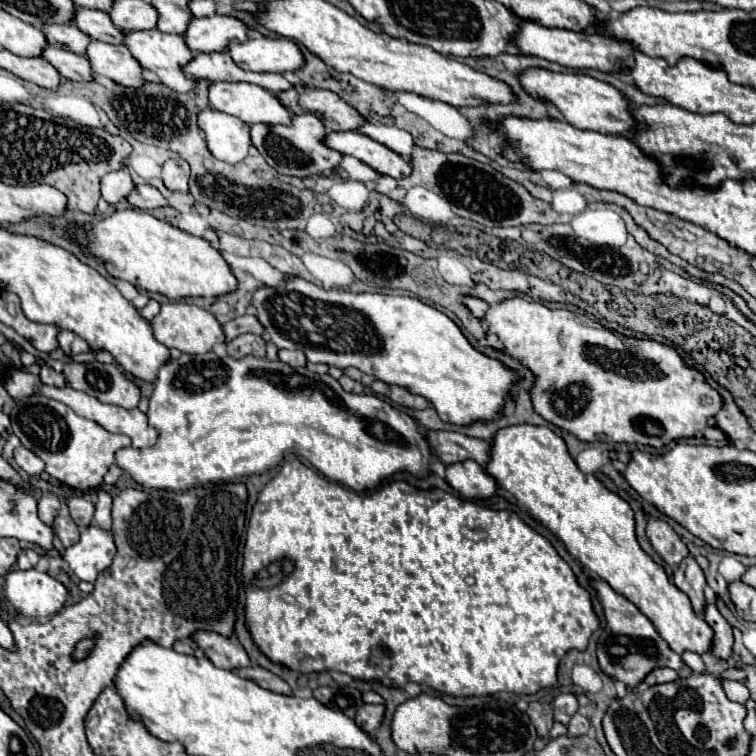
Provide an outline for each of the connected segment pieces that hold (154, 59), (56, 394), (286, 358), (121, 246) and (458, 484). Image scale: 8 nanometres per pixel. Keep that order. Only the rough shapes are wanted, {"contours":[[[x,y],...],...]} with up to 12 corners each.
{"contours":[[[126,32],[128,50],[156,78],[190,92],[196,58],[182,34]],[[40,384],[36,394],[70,406],[134,448],[156,444],[158,430],[138,408],[102,404],[70,386]],[[280,350],[278,358],[290,366],[306,366],[302,350]],[[144,210],[70,232],[134,286],[224,296],[222,252]],[[472,460],[446,466],[446,480],[472,500],[490,500],[498,482]]]}

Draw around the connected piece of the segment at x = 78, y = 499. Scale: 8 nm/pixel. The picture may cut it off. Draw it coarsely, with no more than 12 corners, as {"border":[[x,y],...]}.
{"border":[[82,496],[68,498],[78,528],[90,526],[94,504]]}

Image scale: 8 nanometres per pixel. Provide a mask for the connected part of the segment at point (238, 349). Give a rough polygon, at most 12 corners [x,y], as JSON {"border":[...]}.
{"border":[[240,334],[226,344],[232,358],[266,356],[266,340]]}

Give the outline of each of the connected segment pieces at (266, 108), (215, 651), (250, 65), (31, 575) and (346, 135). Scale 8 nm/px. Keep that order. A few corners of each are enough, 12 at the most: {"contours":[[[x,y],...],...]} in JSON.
{"contours":[[[214,82],[214,110],[250,126],[290,124],[276,94],[246,82]],[[196,630],[192,640],[224,668],[250,666],[244,648],[228,636]],[[250,38],[230,46],[240,68],[294,72],[306,64],[288,38]],[[12,570],[6,600],[18,618],[44,618],[68,588],[46,572]],[[356,130],[330,132],[330,148],[380,174],[404,178],[412,164]]]}

